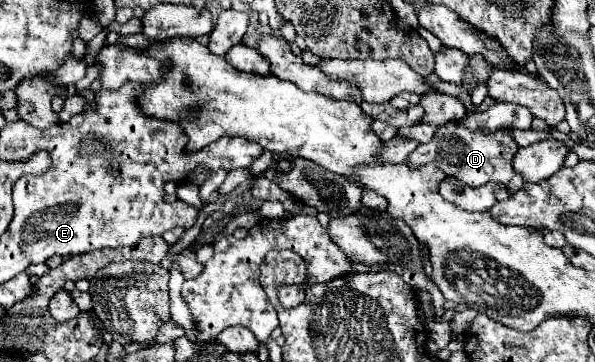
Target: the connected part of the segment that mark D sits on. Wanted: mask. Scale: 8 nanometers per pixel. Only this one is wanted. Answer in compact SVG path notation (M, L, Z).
M449 122L447 128L439 128L439 132L431 142L415 148L413 154L409 154L407 164L409 166L435 164L445 174L453 174L455 178L459 178L463 184L469 186L481 186L491 180L499 184L507 184L515 174L511 166L511 158L515 156L515 150L517 144L507 130L499 130L495 134L479 134L479 132L467 132L465 126L457 126Z

